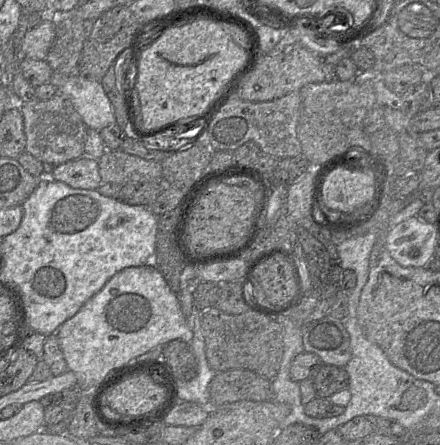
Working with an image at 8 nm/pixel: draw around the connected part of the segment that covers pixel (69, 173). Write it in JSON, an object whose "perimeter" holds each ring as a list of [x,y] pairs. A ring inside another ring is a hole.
{"perimeter":[[[86,155],[55,166],[51,178],[76,189],[96,190],[102,184],[98,160]]]}

